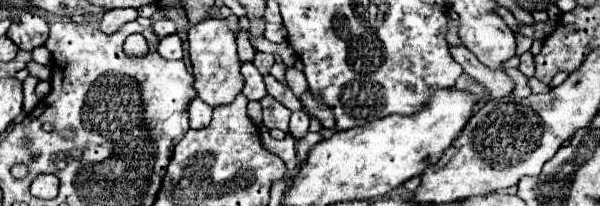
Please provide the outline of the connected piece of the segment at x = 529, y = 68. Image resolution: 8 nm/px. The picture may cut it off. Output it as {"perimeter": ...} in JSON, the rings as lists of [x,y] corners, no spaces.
{"perimeter":[[[525,52],[523,56],[519,56],[519,60],[521,60],[521,64],[519,64],[519,70],[527,76],[527,78],[531,78],[533,74],[535,74],[535,62],[533,62],[533,56],[531,56],[531,52]]]}

